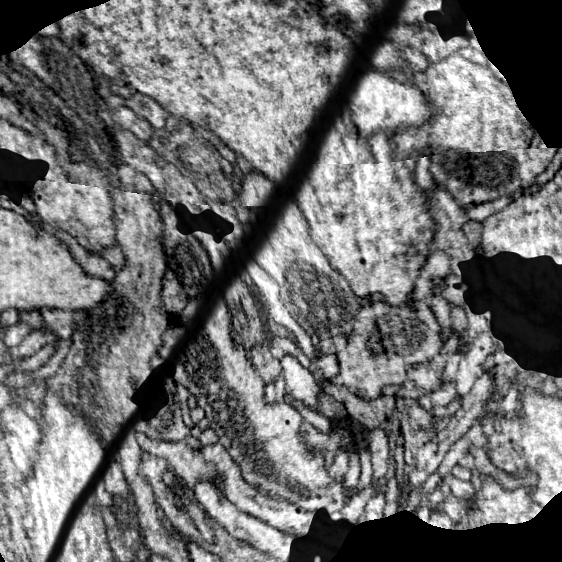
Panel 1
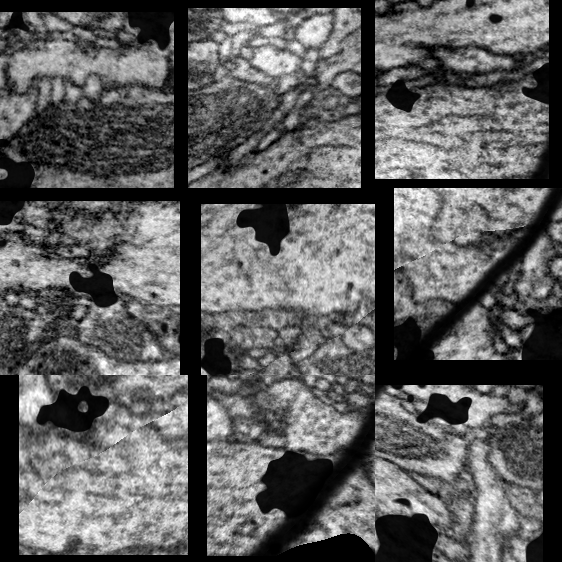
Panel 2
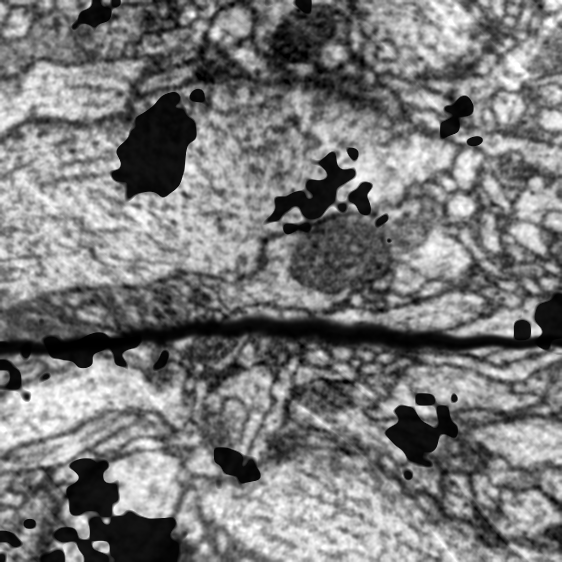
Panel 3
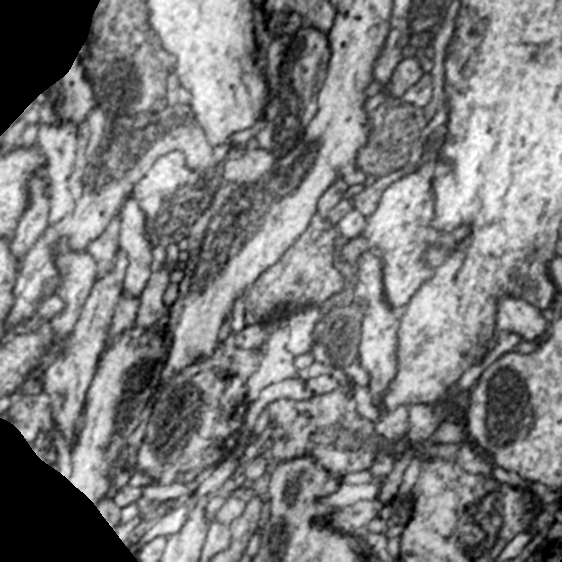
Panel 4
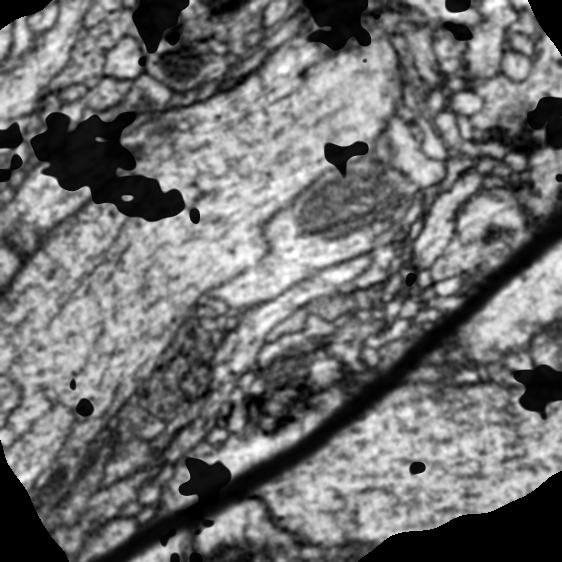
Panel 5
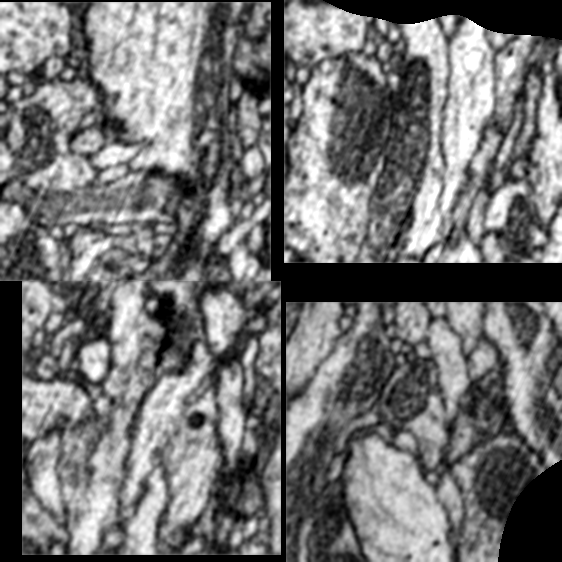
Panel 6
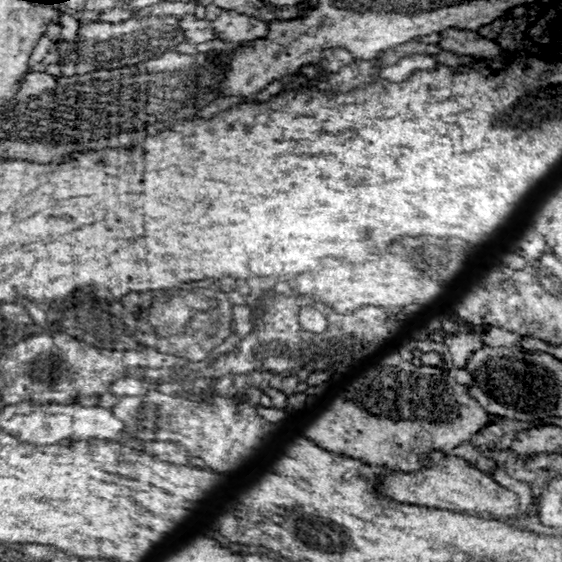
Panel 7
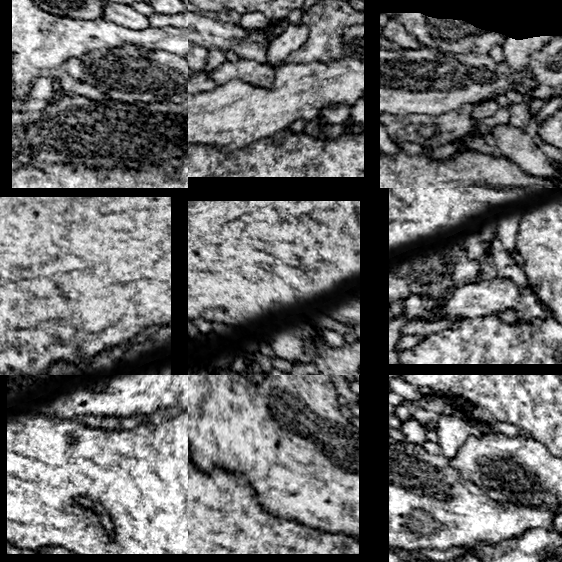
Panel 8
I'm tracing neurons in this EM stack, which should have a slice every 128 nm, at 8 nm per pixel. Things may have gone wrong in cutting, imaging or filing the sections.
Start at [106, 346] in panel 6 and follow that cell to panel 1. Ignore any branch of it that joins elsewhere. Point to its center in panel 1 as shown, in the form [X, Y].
[372, 101]

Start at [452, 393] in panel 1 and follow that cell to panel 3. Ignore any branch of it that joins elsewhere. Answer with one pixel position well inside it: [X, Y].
[487, 224]

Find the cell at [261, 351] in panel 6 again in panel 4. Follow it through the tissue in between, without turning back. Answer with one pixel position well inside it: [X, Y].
[305, 275]

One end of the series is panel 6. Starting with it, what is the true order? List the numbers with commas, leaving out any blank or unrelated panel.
6, 4, 1, 3, 5, 8, 7, 2

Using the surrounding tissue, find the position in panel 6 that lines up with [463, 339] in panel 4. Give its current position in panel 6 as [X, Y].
[124, 308]

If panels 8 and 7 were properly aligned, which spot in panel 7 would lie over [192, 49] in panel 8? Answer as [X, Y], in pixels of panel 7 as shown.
[165, 19]

